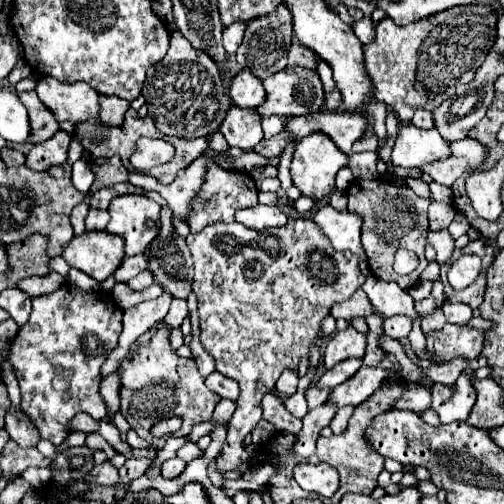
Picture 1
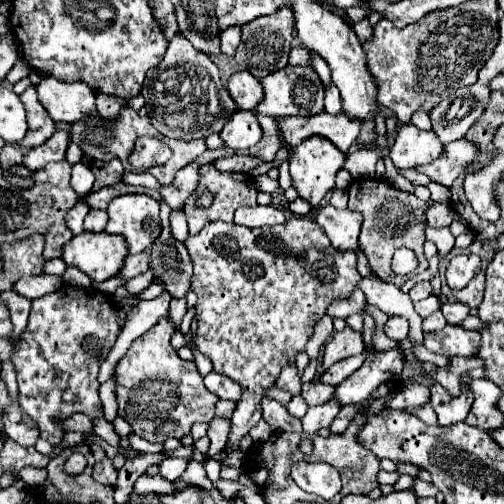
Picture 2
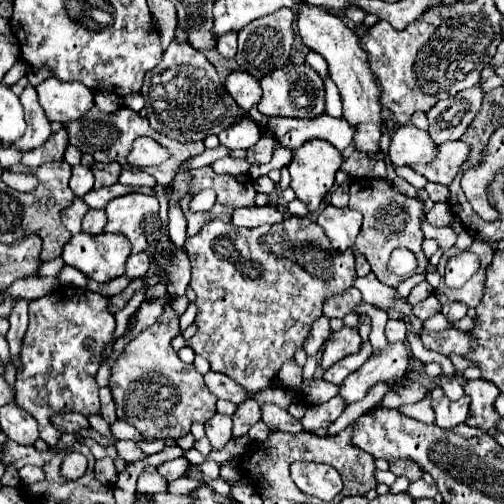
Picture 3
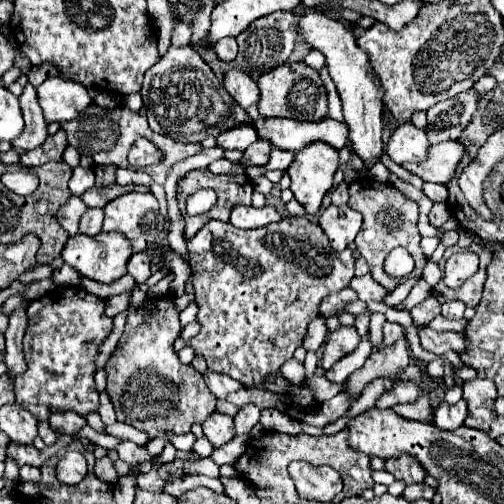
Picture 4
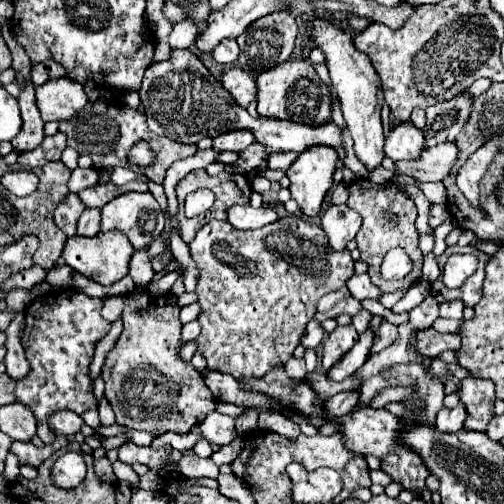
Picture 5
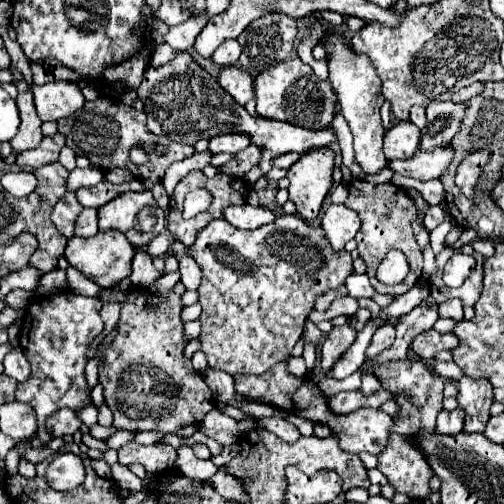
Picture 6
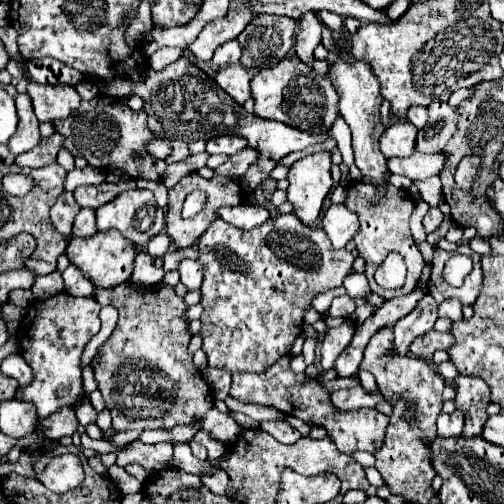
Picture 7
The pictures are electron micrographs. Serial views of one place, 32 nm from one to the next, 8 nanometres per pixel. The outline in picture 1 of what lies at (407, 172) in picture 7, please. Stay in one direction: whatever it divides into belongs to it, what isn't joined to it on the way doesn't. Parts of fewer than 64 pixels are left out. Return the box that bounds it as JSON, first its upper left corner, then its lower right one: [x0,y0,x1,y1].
[420,138,486,186]

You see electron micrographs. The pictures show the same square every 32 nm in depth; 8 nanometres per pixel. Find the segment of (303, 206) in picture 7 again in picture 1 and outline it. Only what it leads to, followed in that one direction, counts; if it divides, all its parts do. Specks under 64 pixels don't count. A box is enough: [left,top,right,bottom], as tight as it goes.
[290,132,348,202]

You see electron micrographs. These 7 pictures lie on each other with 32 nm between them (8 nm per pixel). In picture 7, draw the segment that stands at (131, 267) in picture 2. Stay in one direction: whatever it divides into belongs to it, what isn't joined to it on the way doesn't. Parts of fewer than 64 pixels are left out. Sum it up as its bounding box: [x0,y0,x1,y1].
[132,252,164,284]

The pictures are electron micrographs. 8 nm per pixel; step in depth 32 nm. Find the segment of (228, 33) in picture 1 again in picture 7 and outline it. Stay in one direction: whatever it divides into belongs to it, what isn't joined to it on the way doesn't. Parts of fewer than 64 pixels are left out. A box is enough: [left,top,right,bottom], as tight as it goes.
[212,40,240,66]

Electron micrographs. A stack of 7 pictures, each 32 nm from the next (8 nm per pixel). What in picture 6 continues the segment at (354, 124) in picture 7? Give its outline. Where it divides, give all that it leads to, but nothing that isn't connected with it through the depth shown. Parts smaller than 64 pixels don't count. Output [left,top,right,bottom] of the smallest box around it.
[320,34,386,174]

